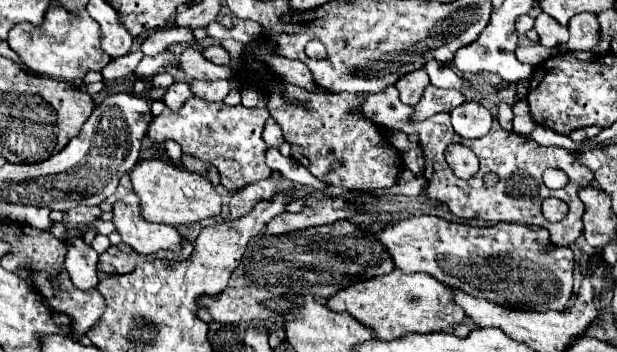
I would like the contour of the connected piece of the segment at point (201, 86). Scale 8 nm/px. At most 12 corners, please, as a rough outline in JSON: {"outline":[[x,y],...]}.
{"outline":[[226,79],[190,81],[196,97],[222,101],[230,85]]}

